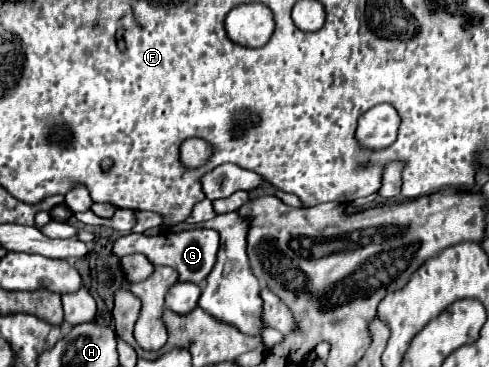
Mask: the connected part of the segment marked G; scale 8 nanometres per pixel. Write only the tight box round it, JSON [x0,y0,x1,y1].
[113,230,219,284]

